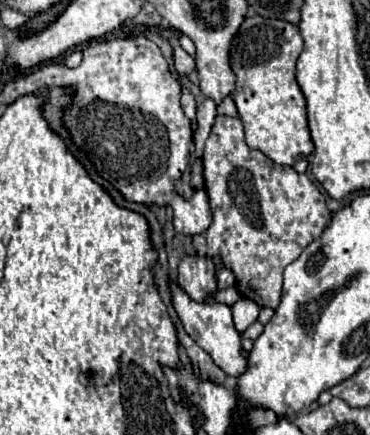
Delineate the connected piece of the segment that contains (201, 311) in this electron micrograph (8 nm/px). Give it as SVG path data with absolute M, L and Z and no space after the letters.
M171 286L171 294L173 294L173 304L175 310L187 330L187 334L207 352L211 354L211 358L215 360L217 366L221 366L229 376L239 376L245 368L247 368L247 358L241 354L241 336L235 330L233 324L233 316L231 316L231 306L227 304L197 304L195 300L191 300L179 286Z

